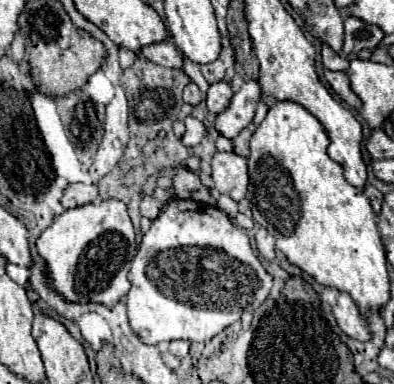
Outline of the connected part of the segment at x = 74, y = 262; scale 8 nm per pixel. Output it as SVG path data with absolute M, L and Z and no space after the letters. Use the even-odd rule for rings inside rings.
M114 198L98 200L92 204L84 204L84 206L62 212L60 216L56 216L52 226L42 232L36 246L40 256L48 264L52 288L70 302L82 302L82 304L100 302L100 304L112 306L118 300L122 300L124 294L130 290L130 282L126 276L130 270L130 260L136 254L136 238L134 238L134 226L130 222L126 204L122 204L122 200L114 200Z

